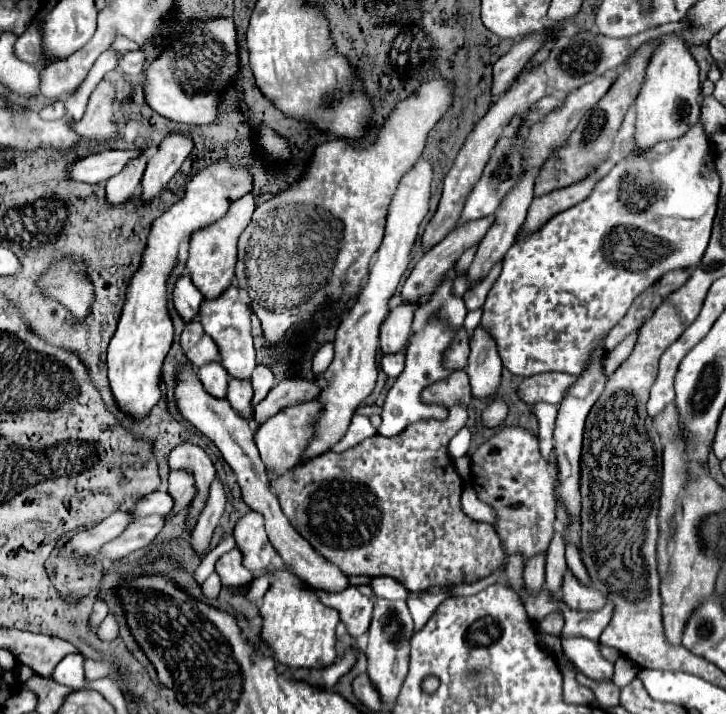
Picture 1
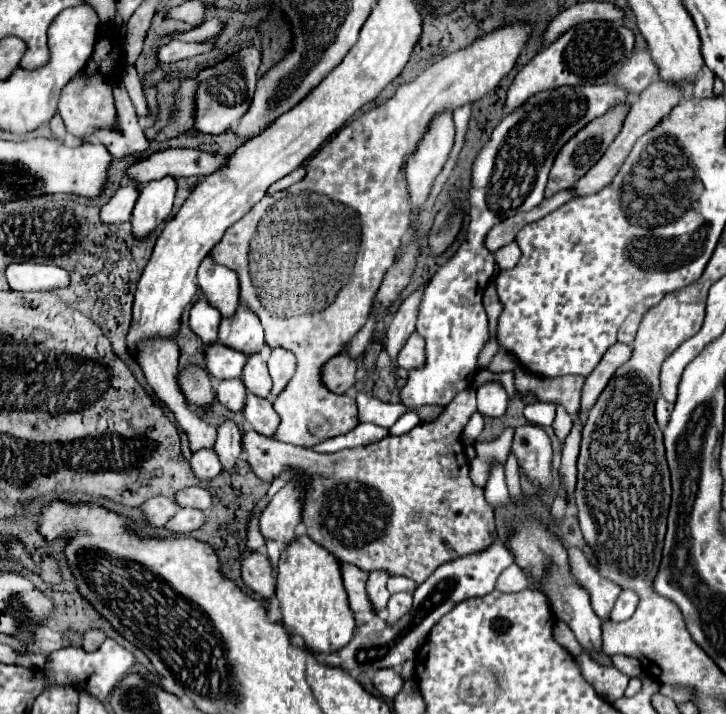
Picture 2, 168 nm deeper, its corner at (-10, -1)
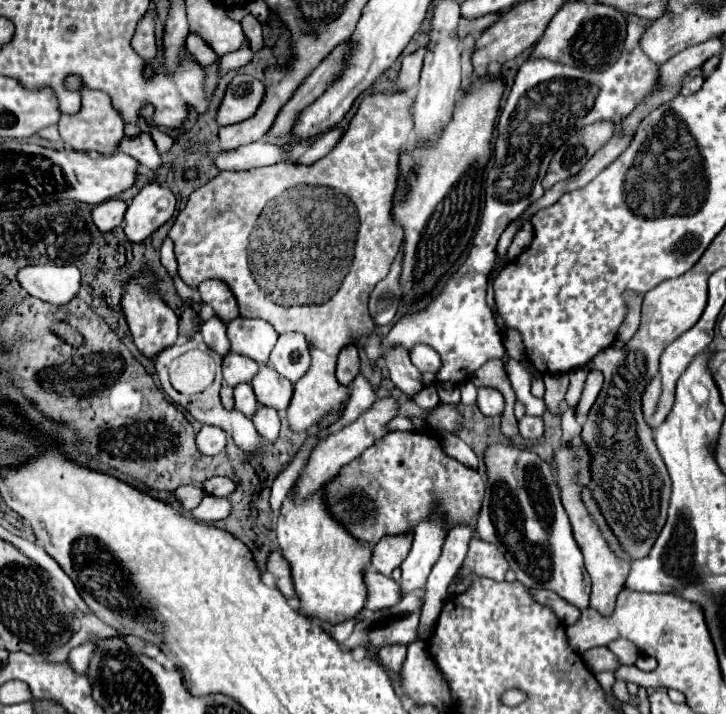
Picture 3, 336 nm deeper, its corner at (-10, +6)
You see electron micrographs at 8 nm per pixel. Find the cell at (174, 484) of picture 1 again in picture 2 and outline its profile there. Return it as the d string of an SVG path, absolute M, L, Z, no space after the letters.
M202 448L200 452L194 452L194 456L190 458L190 466L194 470L194 474L206 484L208 480L212 480L220 470L222 464L216 456L214 448Z

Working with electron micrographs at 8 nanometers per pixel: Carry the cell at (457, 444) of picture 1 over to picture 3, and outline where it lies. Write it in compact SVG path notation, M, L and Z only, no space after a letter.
M468 381L460 387L462 391L462 405L474 405L476 403L476 387Z

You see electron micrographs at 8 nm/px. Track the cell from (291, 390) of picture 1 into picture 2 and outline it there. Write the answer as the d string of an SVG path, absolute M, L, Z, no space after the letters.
M338 354L322 370L322 380L334 394L344 394L356 384L356 360L348 354Z

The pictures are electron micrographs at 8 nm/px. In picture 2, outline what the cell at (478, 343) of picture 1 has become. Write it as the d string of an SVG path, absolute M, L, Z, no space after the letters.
M488 382L478 388L478 412L490 418L500 418L506 412L508 394L498 382Z

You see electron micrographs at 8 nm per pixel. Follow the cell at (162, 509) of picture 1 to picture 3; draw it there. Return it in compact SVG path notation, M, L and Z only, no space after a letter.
M210 477L208 481L202 483L202 489L214 497L228 497L232 493L232 489L236 489L236 485L228 477Z

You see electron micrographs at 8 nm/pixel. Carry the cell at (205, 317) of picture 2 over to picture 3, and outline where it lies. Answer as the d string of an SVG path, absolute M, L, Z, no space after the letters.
M212 315L210 319L206 319L206 321L202 323L200 333L202 333L204 343L206 343L212 351L216 351L216 353L220 353L220 355L224 355L224 353L230 351L230 341L228 341L228 337L226 337L226 323L220 321L216 315Z

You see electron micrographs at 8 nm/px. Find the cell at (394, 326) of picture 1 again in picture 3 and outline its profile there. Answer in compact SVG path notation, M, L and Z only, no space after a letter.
M414 345L410 349L410 359L420 373L424 373L424 371L436 373L436 369L440 369L438 353L434 349L430 349L428 345Z

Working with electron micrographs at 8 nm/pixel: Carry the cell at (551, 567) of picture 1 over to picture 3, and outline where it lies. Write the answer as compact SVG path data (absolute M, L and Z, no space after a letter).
M592 369L588 373L582 397L580 397L578 405L576 405L576 415L586 415L588 413L588 409L594 405L598 393L600 393L600 389L602 389L602 373L598 369Z

